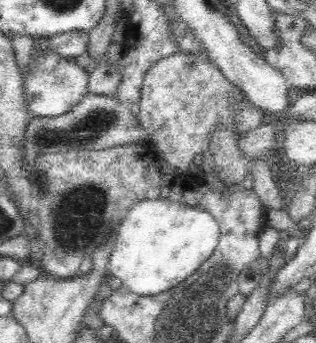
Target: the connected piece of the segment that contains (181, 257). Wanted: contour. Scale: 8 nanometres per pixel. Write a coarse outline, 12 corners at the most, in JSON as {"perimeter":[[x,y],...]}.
{"perimeter":[[134,204],[108,276],[154,298],[214,254],[214,214]]}

